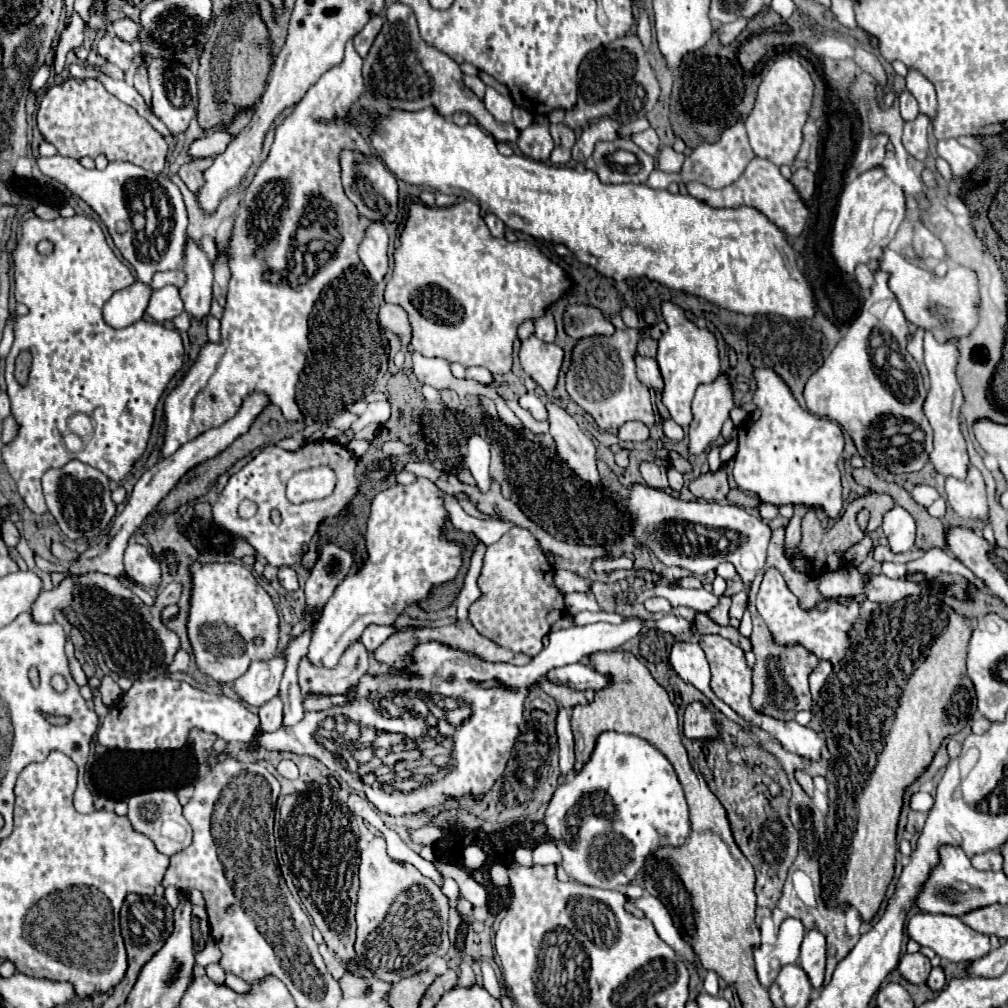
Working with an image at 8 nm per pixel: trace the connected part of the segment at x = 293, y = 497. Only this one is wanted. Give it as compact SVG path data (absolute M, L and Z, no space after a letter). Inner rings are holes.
M328 466L302 470L302 472L296 472L288 480L286 496L294 504L300 504L300 502L306 502L306 500L326 498L334 488L334 480L336 480L334 472Z

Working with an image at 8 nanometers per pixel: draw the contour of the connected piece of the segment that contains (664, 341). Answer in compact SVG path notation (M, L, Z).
M672 300L662 302L662 316L664 316L664 322L668 324L668 330L658 340L658 356L656 356L656 362L660 366L660 372L666 384L662 392L662 402L670 410L672 420L686 428L692 422L690 404L698 384L712 382L720 372L718 342L708 328L698 328L692 320L688 320L684 316L684 310Z

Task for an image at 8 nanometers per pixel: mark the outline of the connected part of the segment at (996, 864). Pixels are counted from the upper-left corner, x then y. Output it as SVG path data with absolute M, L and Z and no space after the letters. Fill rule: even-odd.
M986 852L972 858L972 866L978 870L1002 870L1002 856L998 852Z

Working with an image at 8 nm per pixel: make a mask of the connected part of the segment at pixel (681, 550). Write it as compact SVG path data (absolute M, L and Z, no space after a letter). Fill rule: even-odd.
M642 484L632 486L626 504L634 516L634 540L650 548L658 556L658 560L668 566L674 564L688 568L694 574L706 574L710 570L716 570L720 562L728 560L736 566L736 572L740 574L744 586L748 586L764 568L772 528L766 520L748 514L734 504L706 500L684 502Z

